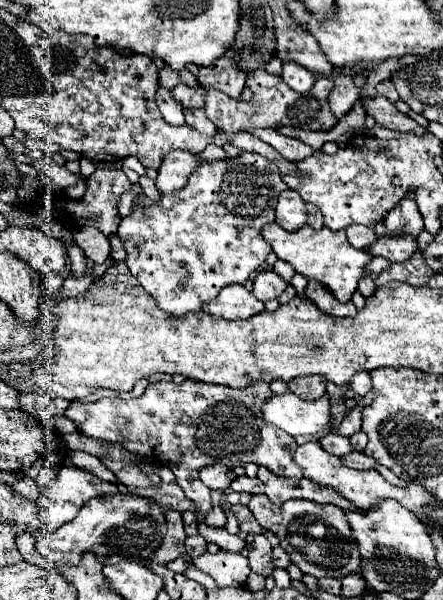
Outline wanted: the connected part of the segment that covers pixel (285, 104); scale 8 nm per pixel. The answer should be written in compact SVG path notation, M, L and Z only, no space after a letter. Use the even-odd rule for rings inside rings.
M258 68L248 76L248 88L252 90L252 100L248 102L240 100L236 102L234 98L216 88L206 88L204 112L222 132L234 134L248 128L280 128L280 126L294 126L302 130L330 130L338 122L328 108L328 94L334 88L334 82L328 78L318 78L314 88L300 94L288 88L280 76L268 74L266 70Z

